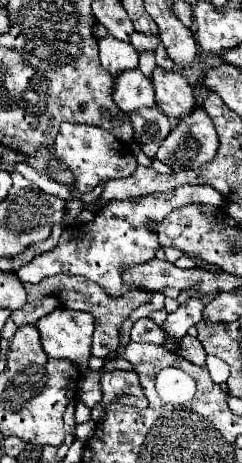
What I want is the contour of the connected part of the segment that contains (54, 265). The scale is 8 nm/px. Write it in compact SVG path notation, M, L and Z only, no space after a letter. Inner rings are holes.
M178 186L174 190L162 192L162 194L146 194L140 198L128 198L122 202L108 202L92 222L80 224L80 226L65 227L58 246L46 254L40 254L34 258L34 262L28 262L22 266L22 270L16 272L16 276L22 282L40 282L48 276L56 274L68 274L68 276L86 276L88 280L100 284L104 292L110 298L120 298L122 294L138 288L126 286L122 282L122 266L138 266L142 262L148 262L156 258L156 252L160 250L158 246L158 234L150 230L154 222L162 222L166 214L172 210L186 206L186 204L212 204L212 206L222 206L224 196L218 194L218 190L212 190L210 186ZM72 234L82 234L82 236L72 236Z

